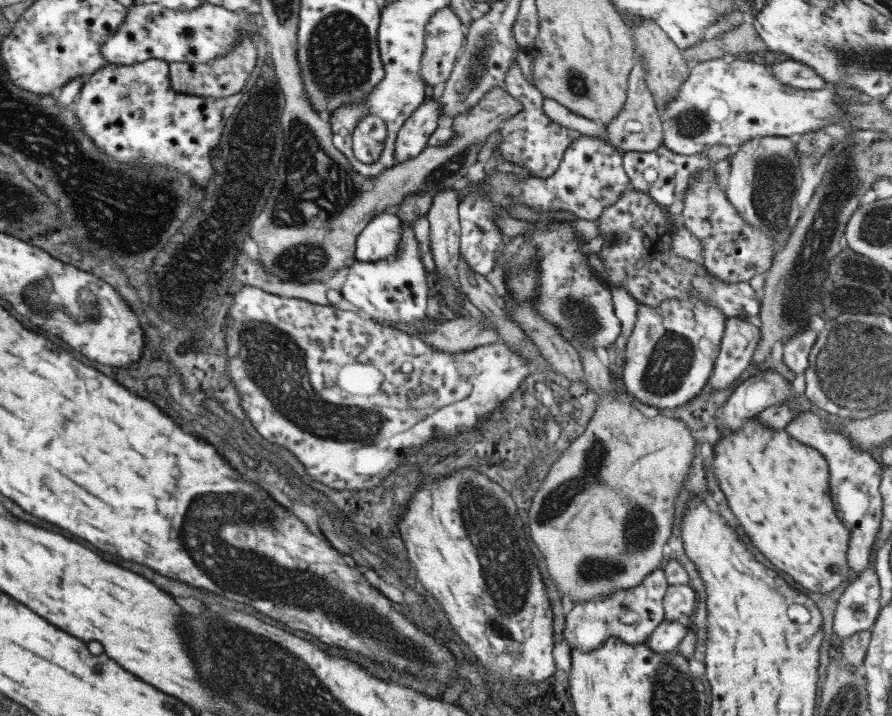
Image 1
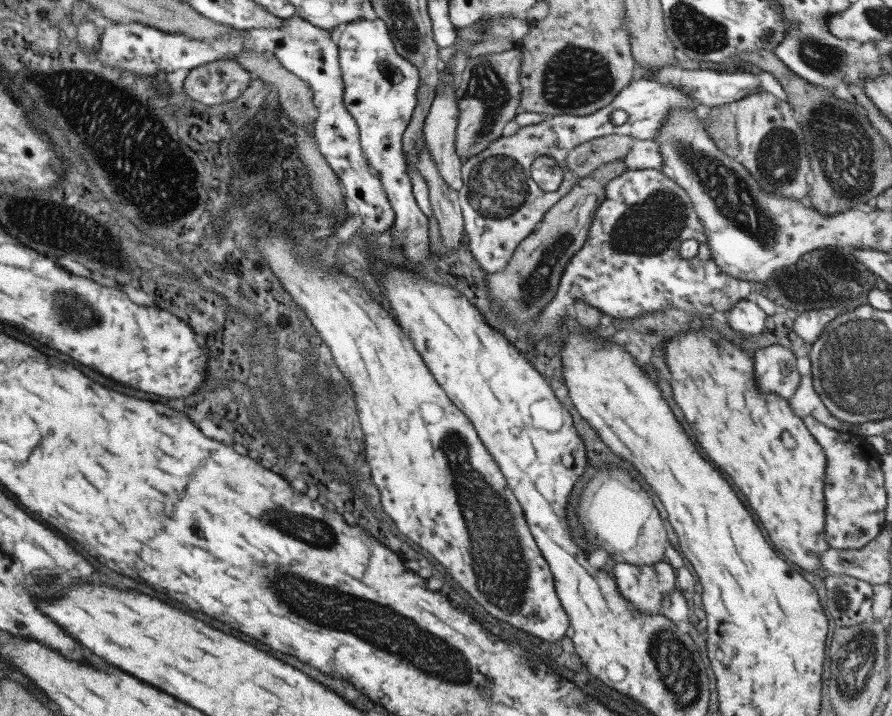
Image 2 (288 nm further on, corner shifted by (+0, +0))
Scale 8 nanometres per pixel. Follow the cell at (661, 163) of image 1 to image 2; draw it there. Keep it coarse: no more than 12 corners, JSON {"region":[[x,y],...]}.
{"region":[[633,140],[623,168],[663,172],[657,140]]}

